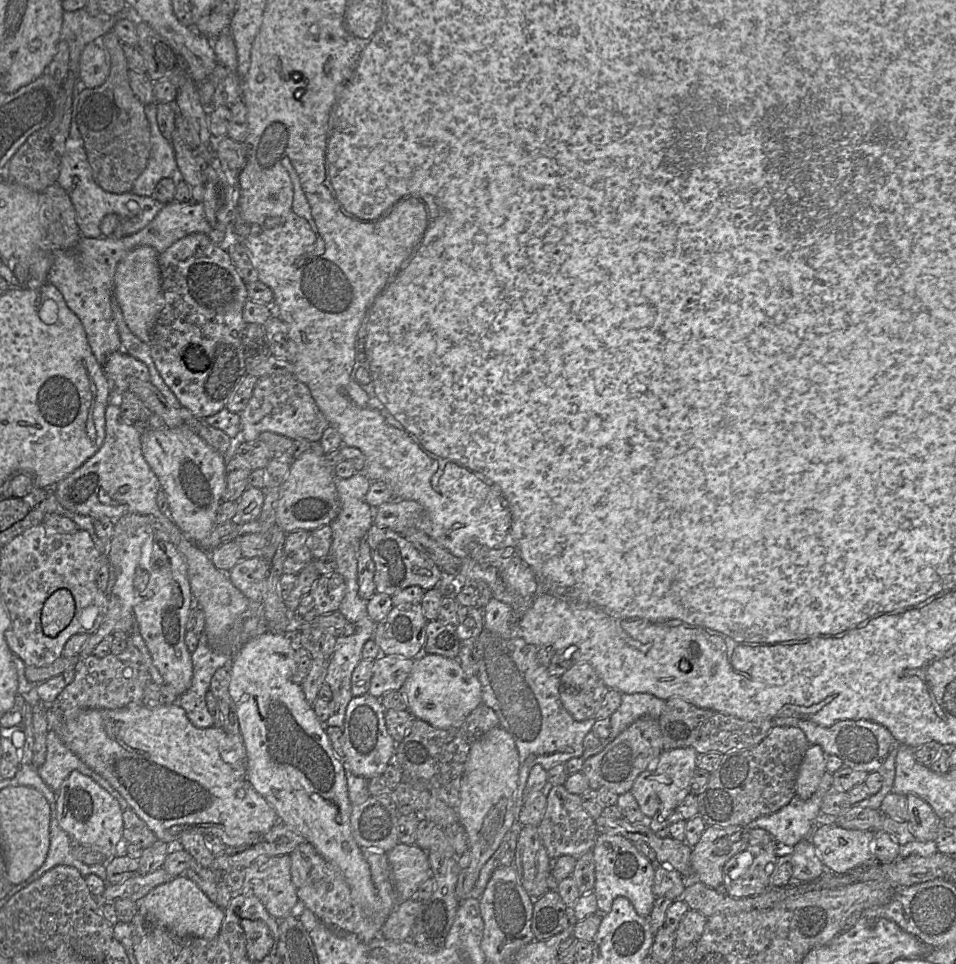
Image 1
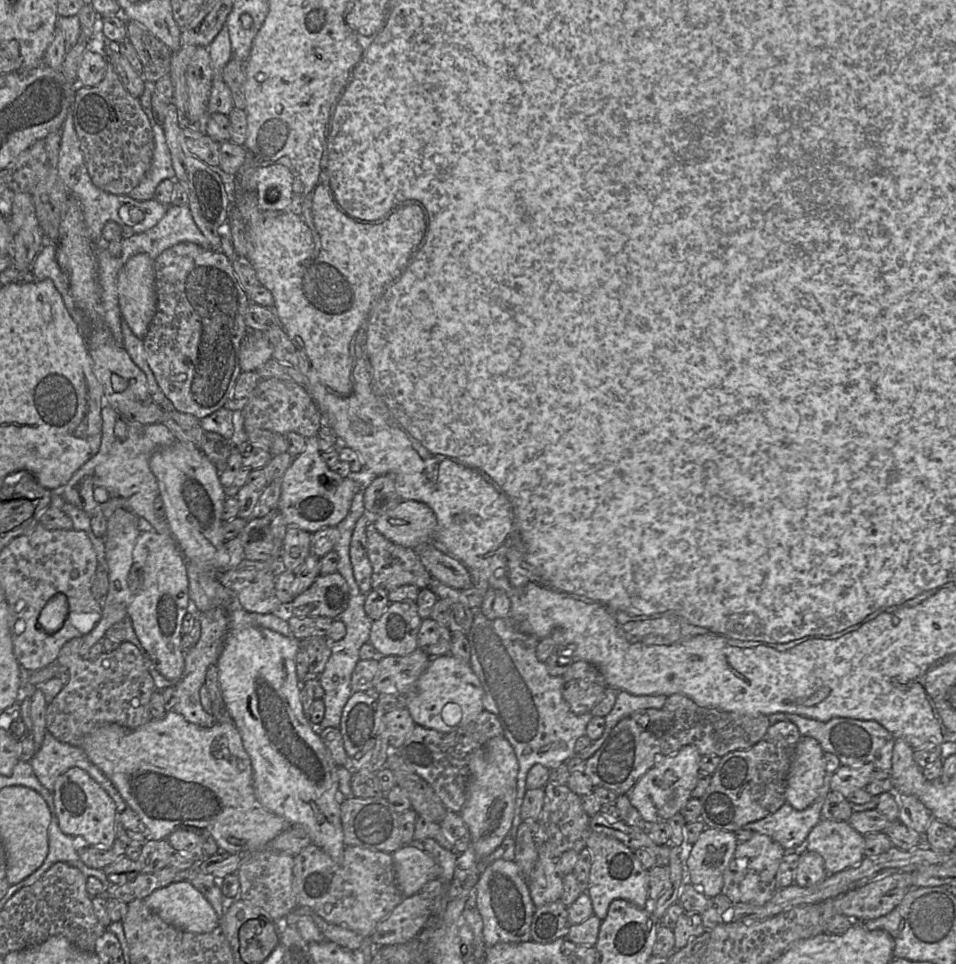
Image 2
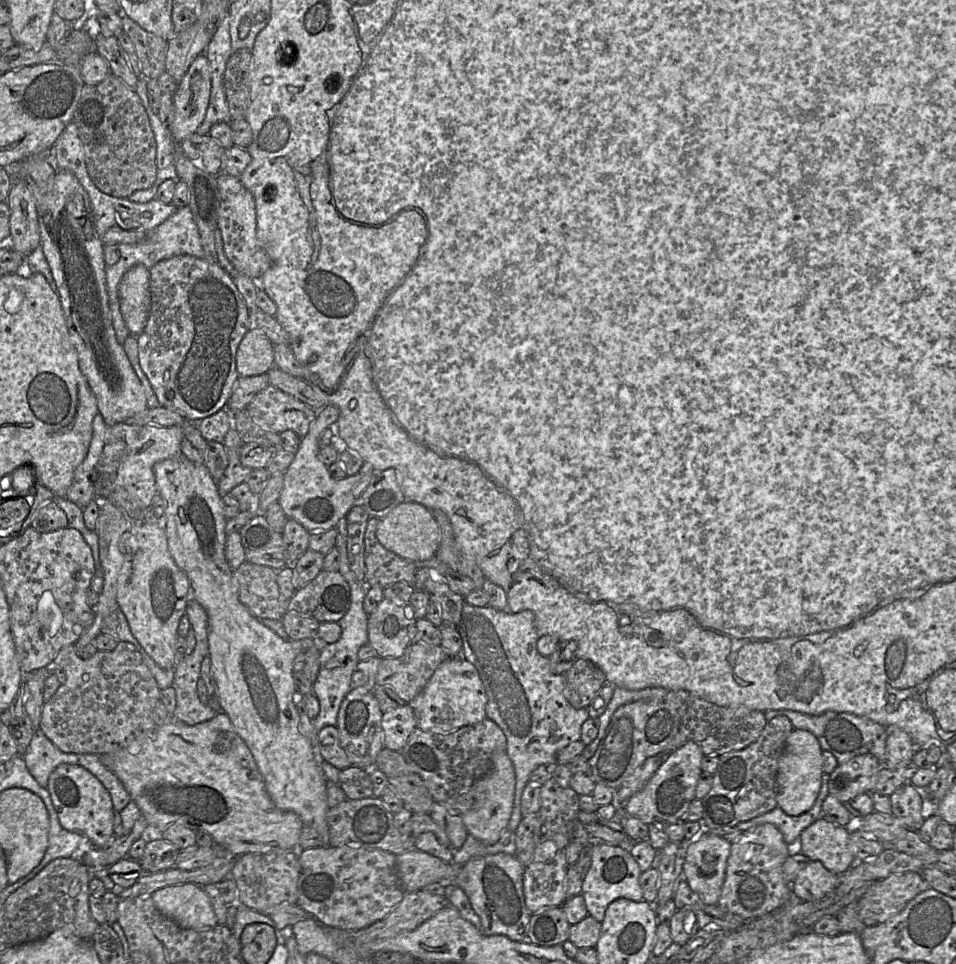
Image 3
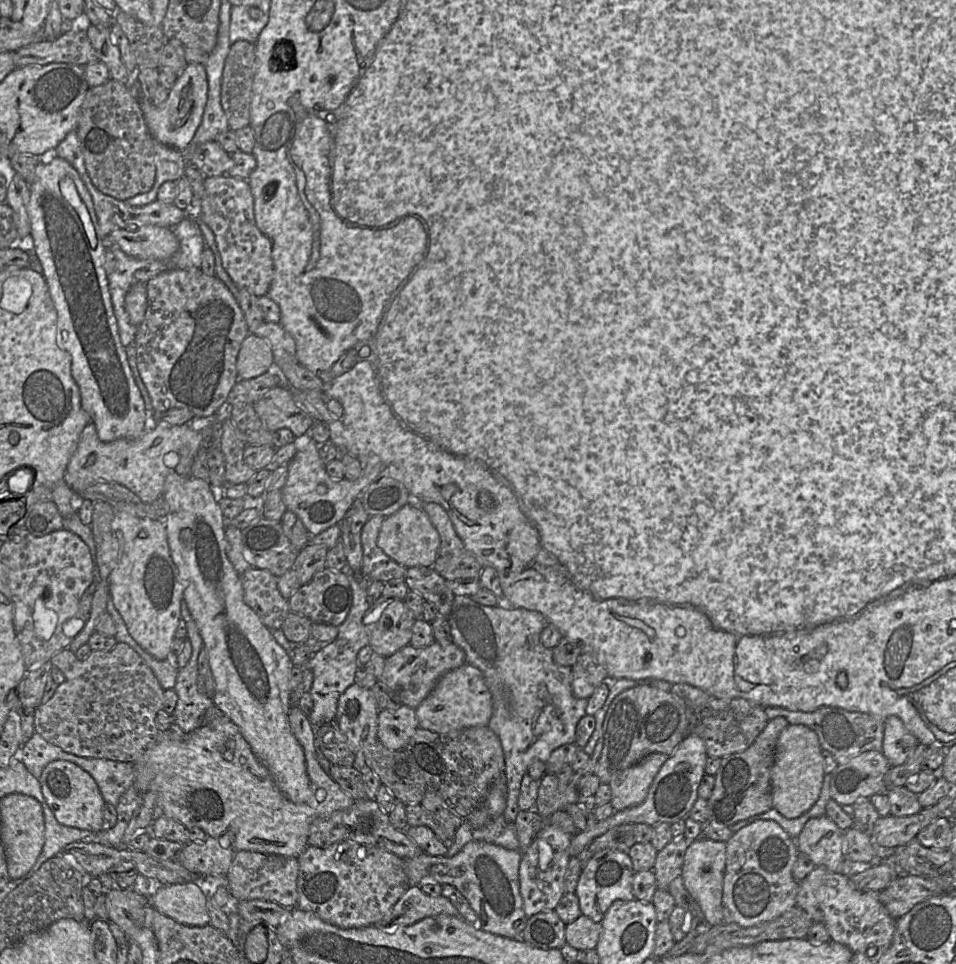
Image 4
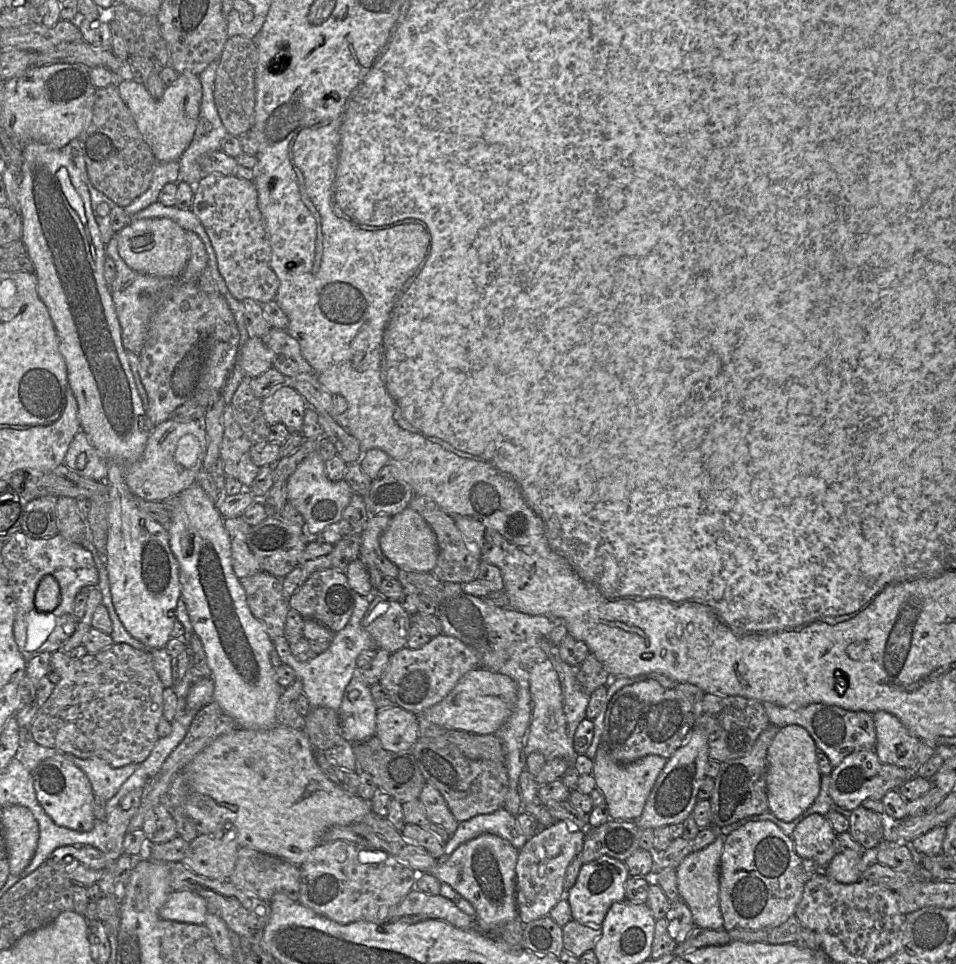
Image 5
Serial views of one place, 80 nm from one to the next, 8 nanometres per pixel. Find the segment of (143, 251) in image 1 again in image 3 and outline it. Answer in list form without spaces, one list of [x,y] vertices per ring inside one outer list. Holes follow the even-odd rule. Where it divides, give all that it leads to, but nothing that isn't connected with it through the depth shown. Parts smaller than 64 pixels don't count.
[[[143,264],[130,268],[119,287],[120,311],[132,336],[139,336],[145,328],[150,311],[150,271]]]

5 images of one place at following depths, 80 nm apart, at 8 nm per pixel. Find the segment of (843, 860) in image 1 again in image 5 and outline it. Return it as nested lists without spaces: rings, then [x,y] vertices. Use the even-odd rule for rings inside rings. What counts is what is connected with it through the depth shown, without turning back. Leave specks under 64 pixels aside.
[[[812,814],[794,829],[791,838],[795,852],[802,859],[811,859],[820,870],[825,869],[837,851],[837,833],[825,815]]]

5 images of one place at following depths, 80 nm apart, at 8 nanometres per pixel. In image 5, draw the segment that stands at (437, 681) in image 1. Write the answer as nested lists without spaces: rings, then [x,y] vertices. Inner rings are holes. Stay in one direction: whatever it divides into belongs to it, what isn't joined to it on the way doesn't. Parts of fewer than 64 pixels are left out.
[[[479,667],[464,674],[442,701],[426,709],[422,715],[449,730],[494,734],[512,713],[517,701],[517,690],[517,684],[511,677]]]

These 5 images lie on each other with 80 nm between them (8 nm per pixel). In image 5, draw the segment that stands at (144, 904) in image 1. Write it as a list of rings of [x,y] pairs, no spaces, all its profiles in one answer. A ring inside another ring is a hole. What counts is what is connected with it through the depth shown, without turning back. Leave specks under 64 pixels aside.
[[[188,889],[171,891],[159,910],[162,920],[196,925],[205,923],[206,914],[206,900]]]

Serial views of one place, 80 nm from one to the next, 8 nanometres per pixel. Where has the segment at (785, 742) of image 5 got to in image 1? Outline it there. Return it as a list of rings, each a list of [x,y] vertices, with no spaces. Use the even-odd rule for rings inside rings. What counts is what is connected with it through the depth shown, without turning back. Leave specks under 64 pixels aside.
[[[820,745],[808,747],[799,766],[795,796],[807,800],[815,793],[826,772],[826,756]]]

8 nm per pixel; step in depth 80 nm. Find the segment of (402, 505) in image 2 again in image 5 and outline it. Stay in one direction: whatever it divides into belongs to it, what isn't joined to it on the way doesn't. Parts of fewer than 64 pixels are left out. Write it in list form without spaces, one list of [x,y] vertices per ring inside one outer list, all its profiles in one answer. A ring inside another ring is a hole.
[[[410,507],[391,517],[380,537],[380,548],[384,556],[399,569],[430,573],[437,563],[437,537],[423,517]]]

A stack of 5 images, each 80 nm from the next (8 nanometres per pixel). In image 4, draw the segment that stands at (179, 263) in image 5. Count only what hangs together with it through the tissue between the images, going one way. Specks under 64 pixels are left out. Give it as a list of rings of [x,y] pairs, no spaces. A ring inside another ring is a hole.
[[[156,225],[141,226],[134,231],[115,229],[103,237],[103,243],[107,248],[116,244],[125,254],[138,259],[168,259],[179,248],[172,228]]]

